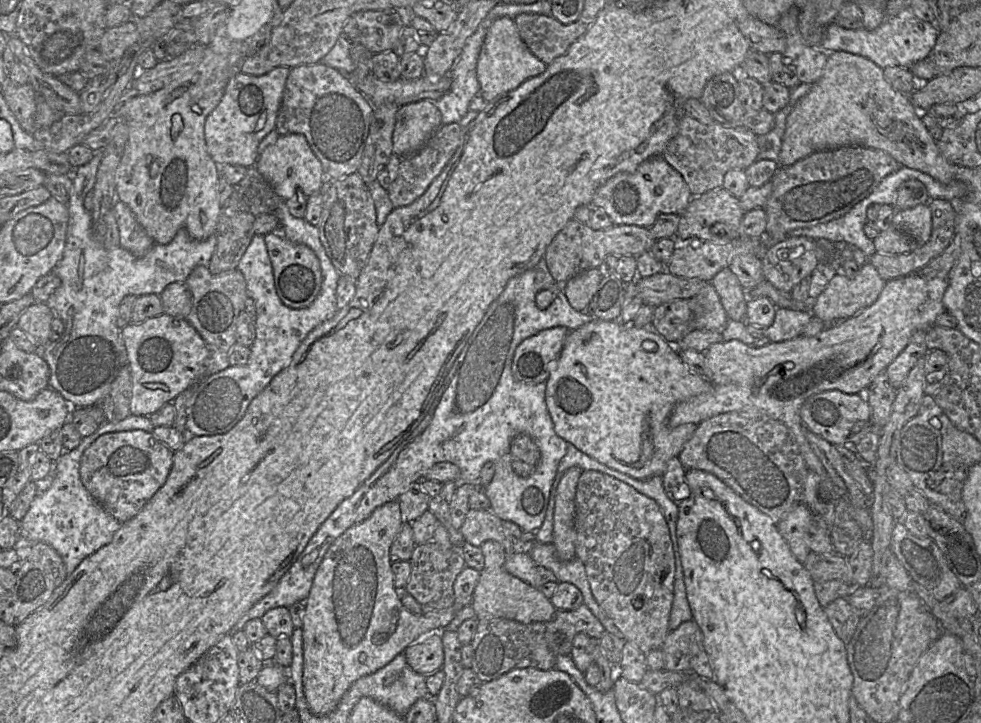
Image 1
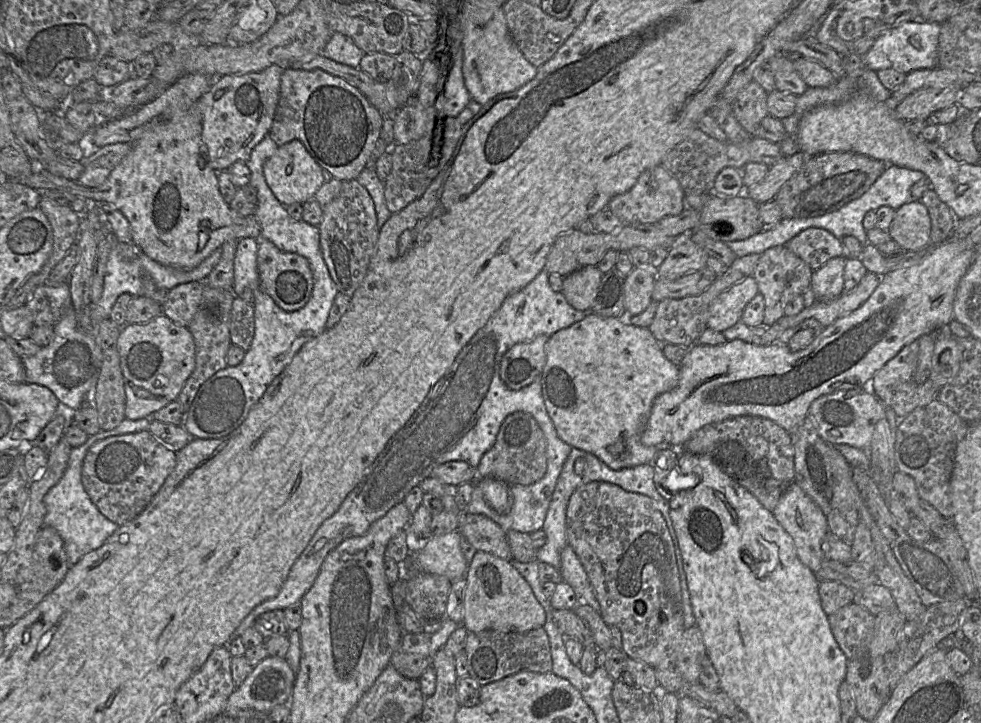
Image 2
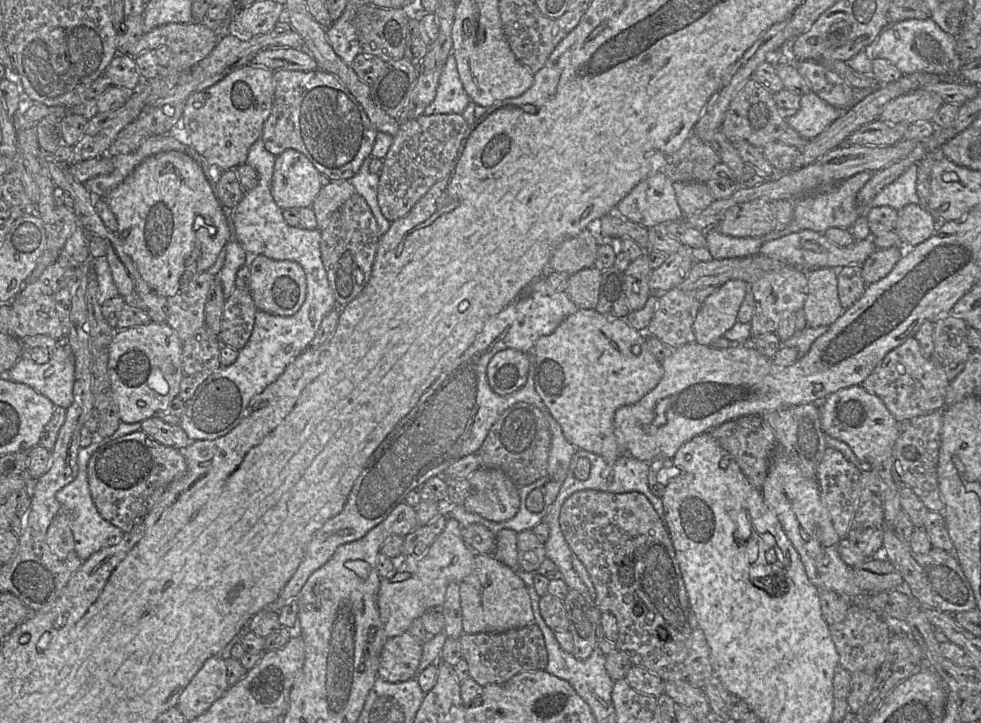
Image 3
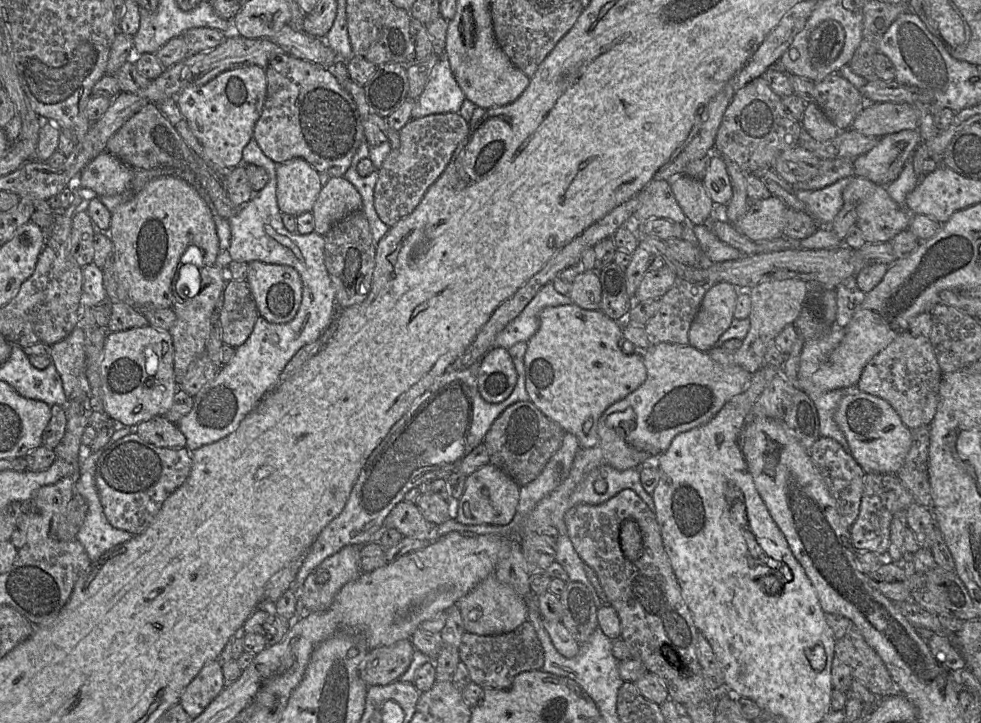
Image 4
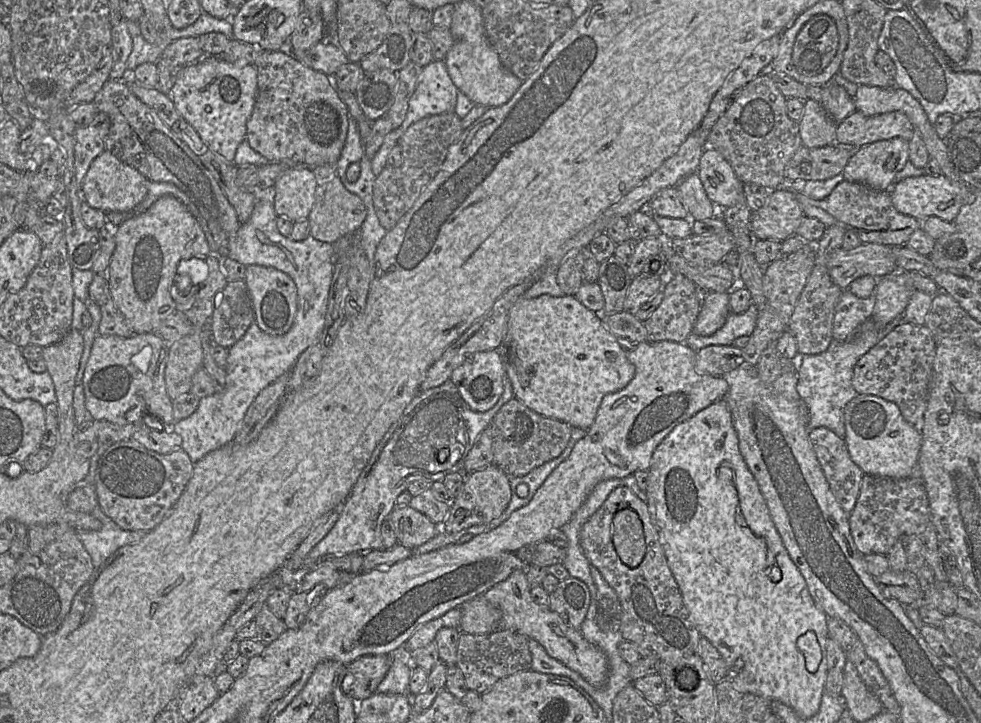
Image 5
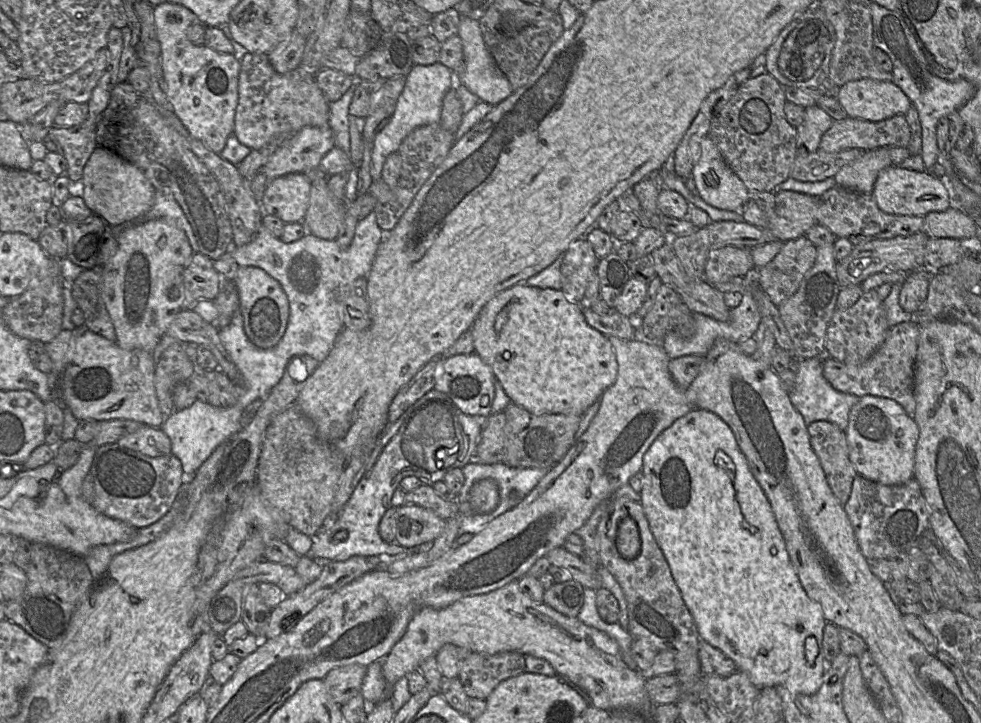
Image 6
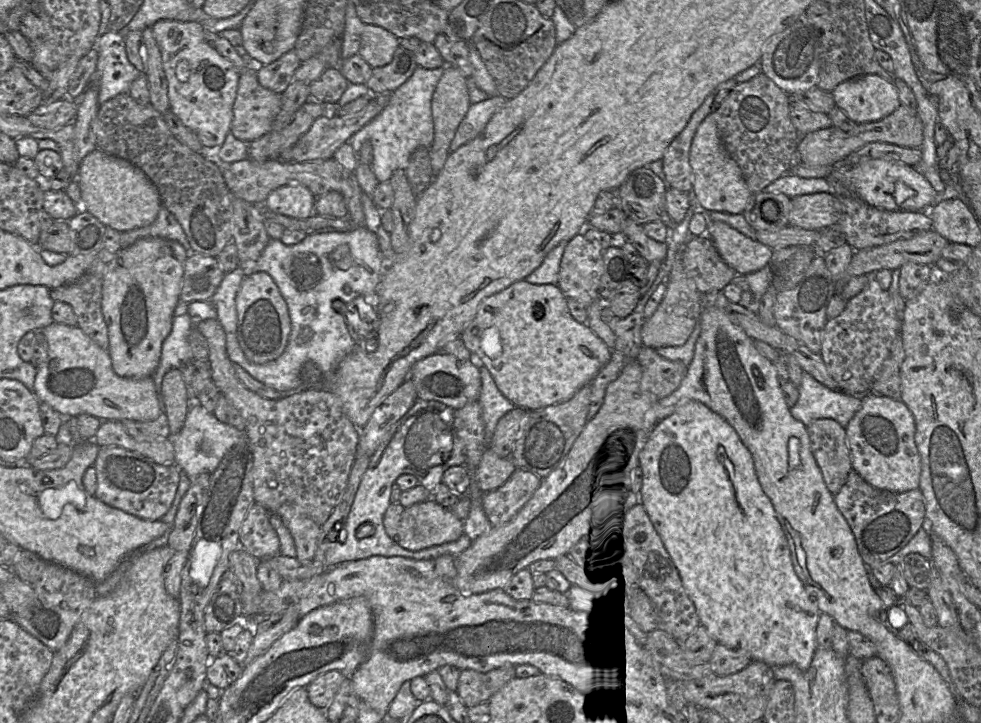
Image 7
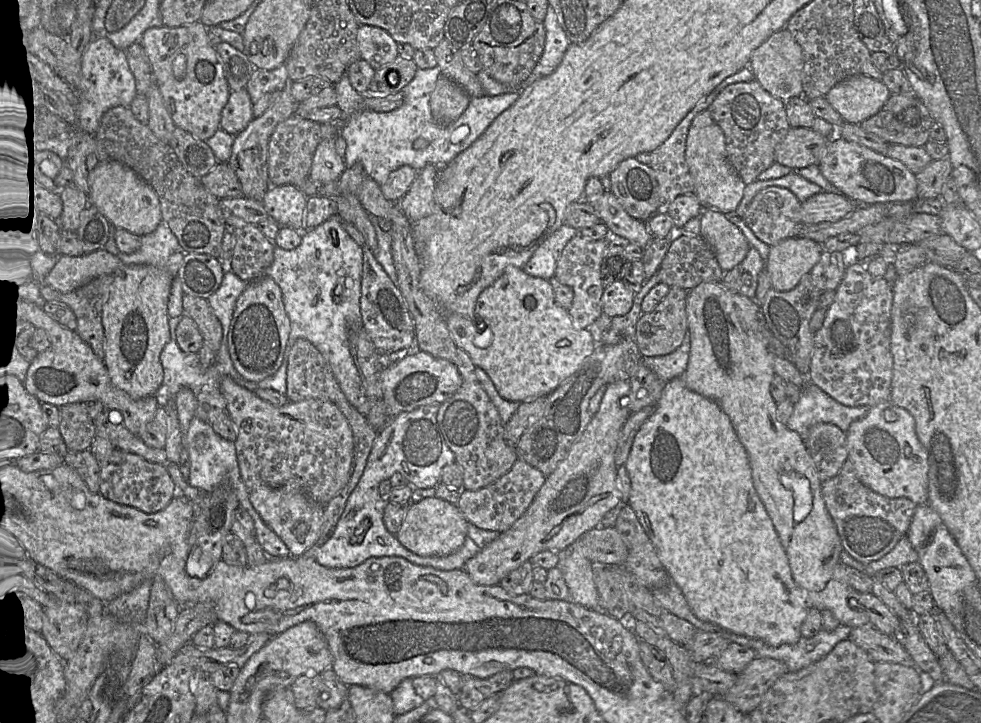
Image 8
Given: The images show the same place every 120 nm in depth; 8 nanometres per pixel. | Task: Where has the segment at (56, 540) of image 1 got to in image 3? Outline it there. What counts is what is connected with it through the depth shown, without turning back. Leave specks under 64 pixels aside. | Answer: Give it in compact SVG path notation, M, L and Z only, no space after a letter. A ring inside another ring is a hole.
M120 422L118 429L109 437L105 438L95 438L93 442L84 448L80 448L78 452L78 474L77 477L68 485L64 486L56 493L56 499L62 507L62 511L66 511L71 516L71 528L73 532L73 537L75 541L74 551L79 556L79 558L84 562L92 554L105 548L114 546L121 541L124 536L124 532L113 525L112 523L105 520L99 513L89 489L88 483L88 462L92 454L100 447L106 443L115 440L126 434L130 434L141 430L141 423L123 423Z

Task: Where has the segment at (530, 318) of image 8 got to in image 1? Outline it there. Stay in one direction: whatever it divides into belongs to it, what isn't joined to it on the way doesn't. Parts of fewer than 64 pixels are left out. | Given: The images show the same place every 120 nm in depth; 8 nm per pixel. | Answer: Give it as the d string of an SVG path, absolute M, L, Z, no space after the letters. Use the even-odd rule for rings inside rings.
M594 319L580 328L570 331L567 335L561 354L553 364L553 368L546 381L545 399L548 411L554 423L555 432L559 437L612 469L635 479L646 480L656 475L662 476L665 473L668 462L672 458L679 456L685 443L691 439L698 426L693 423L687 423L675 428L670 428L668 426L668 419L675 405L710 390L711 383L704 377L692 373L682 361L676 346L667 342L654 329L649 327L637 327L634 324L624 324L620 319L613 321Z

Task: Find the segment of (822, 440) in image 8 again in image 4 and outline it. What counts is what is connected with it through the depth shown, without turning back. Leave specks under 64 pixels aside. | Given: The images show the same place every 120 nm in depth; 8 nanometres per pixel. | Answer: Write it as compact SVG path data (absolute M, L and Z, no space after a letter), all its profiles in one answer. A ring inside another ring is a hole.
M820 436L809 449L809 455L835 501L843 525L850 527L859 513L865 472L840 443L829 437Z

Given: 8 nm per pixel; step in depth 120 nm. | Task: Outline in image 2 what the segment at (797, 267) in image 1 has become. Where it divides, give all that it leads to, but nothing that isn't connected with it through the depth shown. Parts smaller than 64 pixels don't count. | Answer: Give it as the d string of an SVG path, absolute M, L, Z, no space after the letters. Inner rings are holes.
M784 245L772 247L760 255L752 277L756 280L759 294L765 301L761 326L770 327L784 316L786 305L810 288L812 274L813 269Z

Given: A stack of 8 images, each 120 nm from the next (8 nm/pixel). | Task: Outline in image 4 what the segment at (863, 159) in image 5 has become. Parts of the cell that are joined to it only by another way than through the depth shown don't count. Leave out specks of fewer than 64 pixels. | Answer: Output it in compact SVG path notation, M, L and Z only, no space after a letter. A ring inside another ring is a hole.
M903 130L881 137L873 149L853 159L853 175L886 186L898 178L921 142L918 130Z

